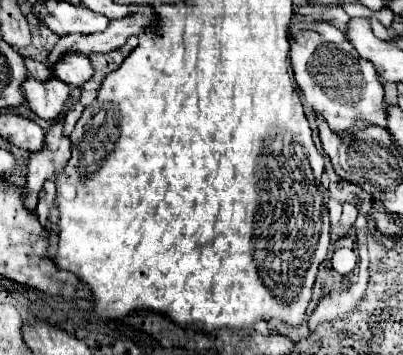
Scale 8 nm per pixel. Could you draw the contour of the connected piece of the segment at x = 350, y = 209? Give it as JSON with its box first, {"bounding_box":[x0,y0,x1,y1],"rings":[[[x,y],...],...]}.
{"bounding_box":[341,204,357,228],"rings":[[[343,204],[343,216],[341,216],[341,226],[343,228],[349,228],[355,224],[355,218],[357,218],[357,206],[355,204]]]}

